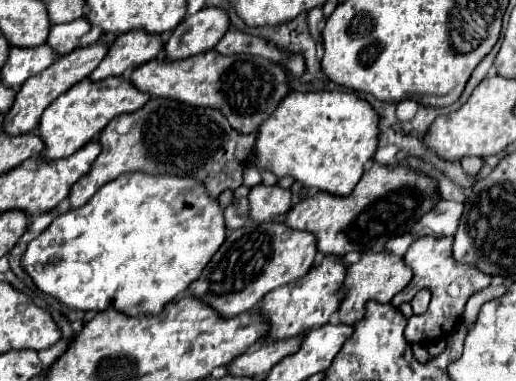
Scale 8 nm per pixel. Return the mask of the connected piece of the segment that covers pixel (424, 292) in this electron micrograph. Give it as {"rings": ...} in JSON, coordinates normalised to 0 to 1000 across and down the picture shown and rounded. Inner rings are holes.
{"rings":[[[816,759],[800,790],[797,790],[797,806],[804,822],[824,822],[828,816],[828,801],[831,801],[831,785],[835,785],[835,764],[831,759]]]}

